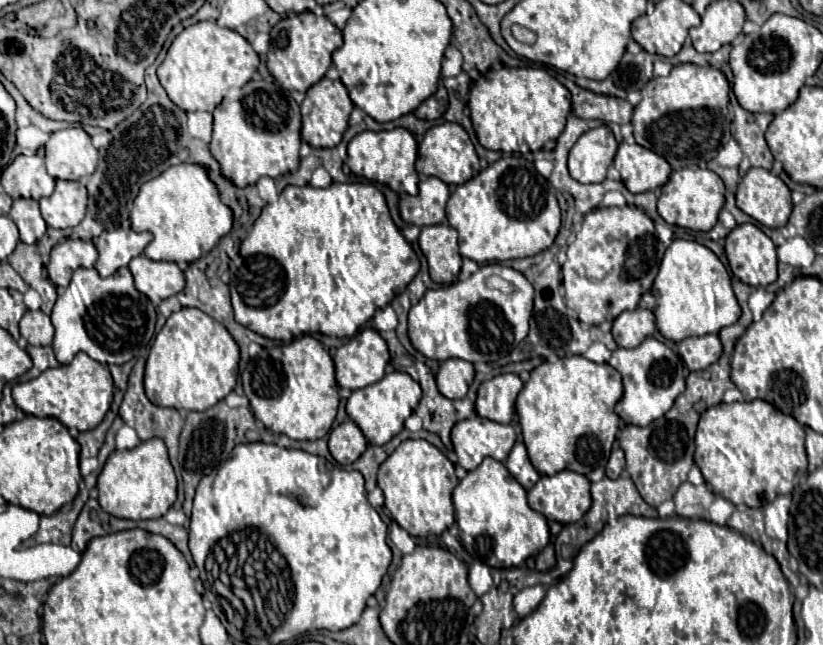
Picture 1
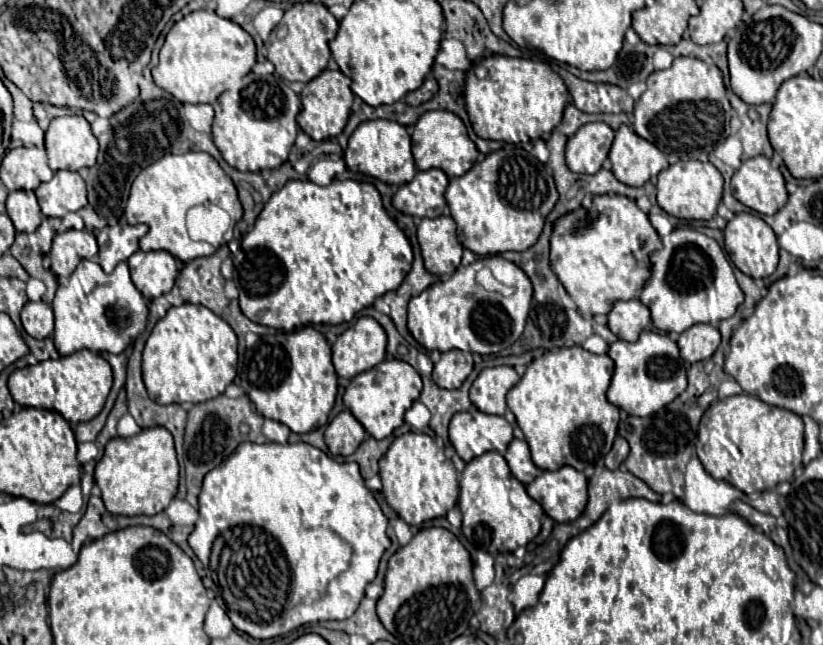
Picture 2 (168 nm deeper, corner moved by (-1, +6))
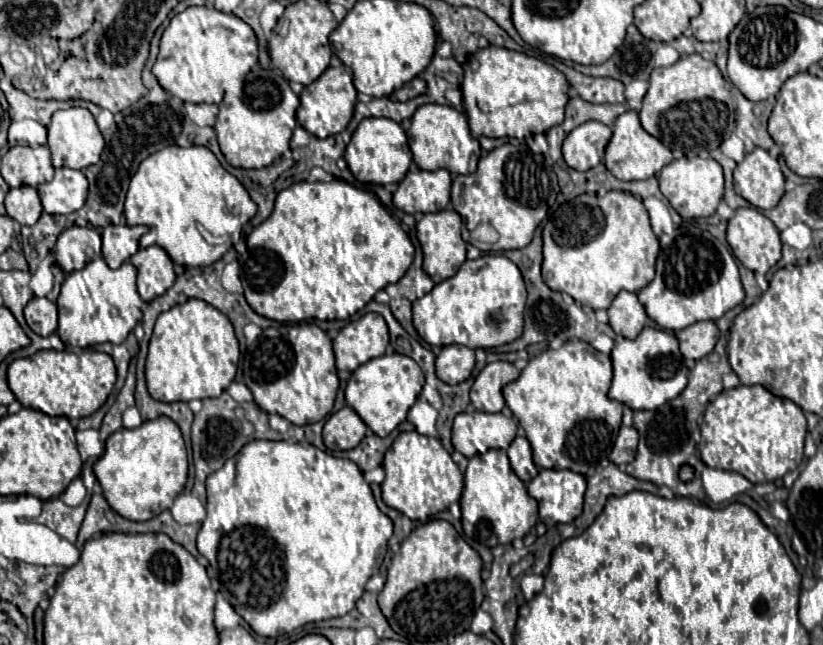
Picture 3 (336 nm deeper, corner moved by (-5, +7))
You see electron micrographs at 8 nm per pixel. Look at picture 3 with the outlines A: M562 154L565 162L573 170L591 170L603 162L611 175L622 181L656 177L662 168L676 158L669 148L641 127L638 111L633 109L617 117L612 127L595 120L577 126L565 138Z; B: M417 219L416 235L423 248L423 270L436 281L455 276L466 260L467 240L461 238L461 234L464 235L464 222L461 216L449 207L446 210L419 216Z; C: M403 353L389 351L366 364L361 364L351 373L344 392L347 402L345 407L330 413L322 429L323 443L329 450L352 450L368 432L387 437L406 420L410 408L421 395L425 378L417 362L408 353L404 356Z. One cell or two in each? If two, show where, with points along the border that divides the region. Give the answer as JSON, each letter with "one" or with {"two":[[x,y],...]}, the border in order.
{"A":{"two":[[612,127],[612,134],[606,144],[603,161]]},"B":"one","C":{"two":[[346,405],[360,417],[369,431]]}}

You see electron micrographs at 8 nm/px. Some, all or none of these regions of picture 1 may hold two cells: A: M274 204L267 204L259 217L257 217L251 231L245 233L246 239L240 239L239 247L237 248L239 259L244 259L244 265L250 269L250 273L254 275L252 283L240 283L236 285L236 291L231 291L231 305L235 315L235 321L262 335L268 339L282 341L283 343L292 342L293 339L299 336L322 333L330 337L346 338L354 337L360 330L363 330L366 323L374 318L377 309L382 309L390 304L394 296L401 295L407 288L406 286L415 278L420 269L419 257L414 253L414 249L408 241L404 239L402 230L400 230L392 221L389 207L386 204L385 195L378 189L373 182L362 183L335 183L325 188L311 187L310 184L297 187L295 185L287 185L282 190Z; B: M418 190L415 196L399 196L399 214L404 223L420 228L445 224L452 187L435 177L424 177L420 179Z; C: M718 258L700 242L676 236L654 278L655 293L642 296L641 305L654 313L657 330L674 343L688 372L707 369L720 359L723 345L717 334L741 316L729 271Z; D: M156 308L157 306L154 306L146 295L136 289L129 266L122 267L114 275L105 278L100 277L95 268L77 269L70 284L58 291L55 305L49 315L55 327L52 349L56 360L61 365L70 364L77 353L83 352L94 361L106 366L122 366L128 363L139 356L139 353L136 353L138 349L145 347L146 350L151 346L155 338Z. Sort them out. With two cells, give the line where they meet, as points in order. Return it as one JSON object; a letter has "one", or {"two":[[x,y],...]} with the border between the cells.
{"A":"one","B":"one","C":{"two":[[716,334],[688,336],[675,345]]},"D":"one"}

